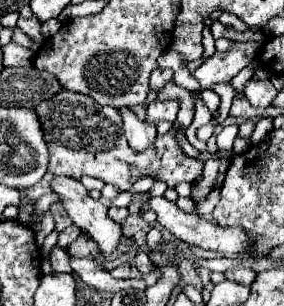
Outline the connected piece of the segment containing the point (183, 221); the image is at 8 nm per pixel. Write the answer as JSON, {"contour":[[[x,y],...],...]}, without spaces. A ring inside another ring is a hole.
{"contour":[[[149,197],[147,199],[149,203],[149,209],[157,213],[157,223],[165,229],[169,229],[177,239],[189,243],[189,245],[197,245],[197,247],[203,247],[203,249],[211,249],[211,251],[219,251],[219,253],[225,253],[225,255],[243,255],[249,251],[249,237],[247,233],[241,229],[241,227],[219,227],[211,221],[205,221],[201,219],[199,215],[193,215],[193,213],[185,213],[181,211],[173,201],[167,201],[165,197]]]}

